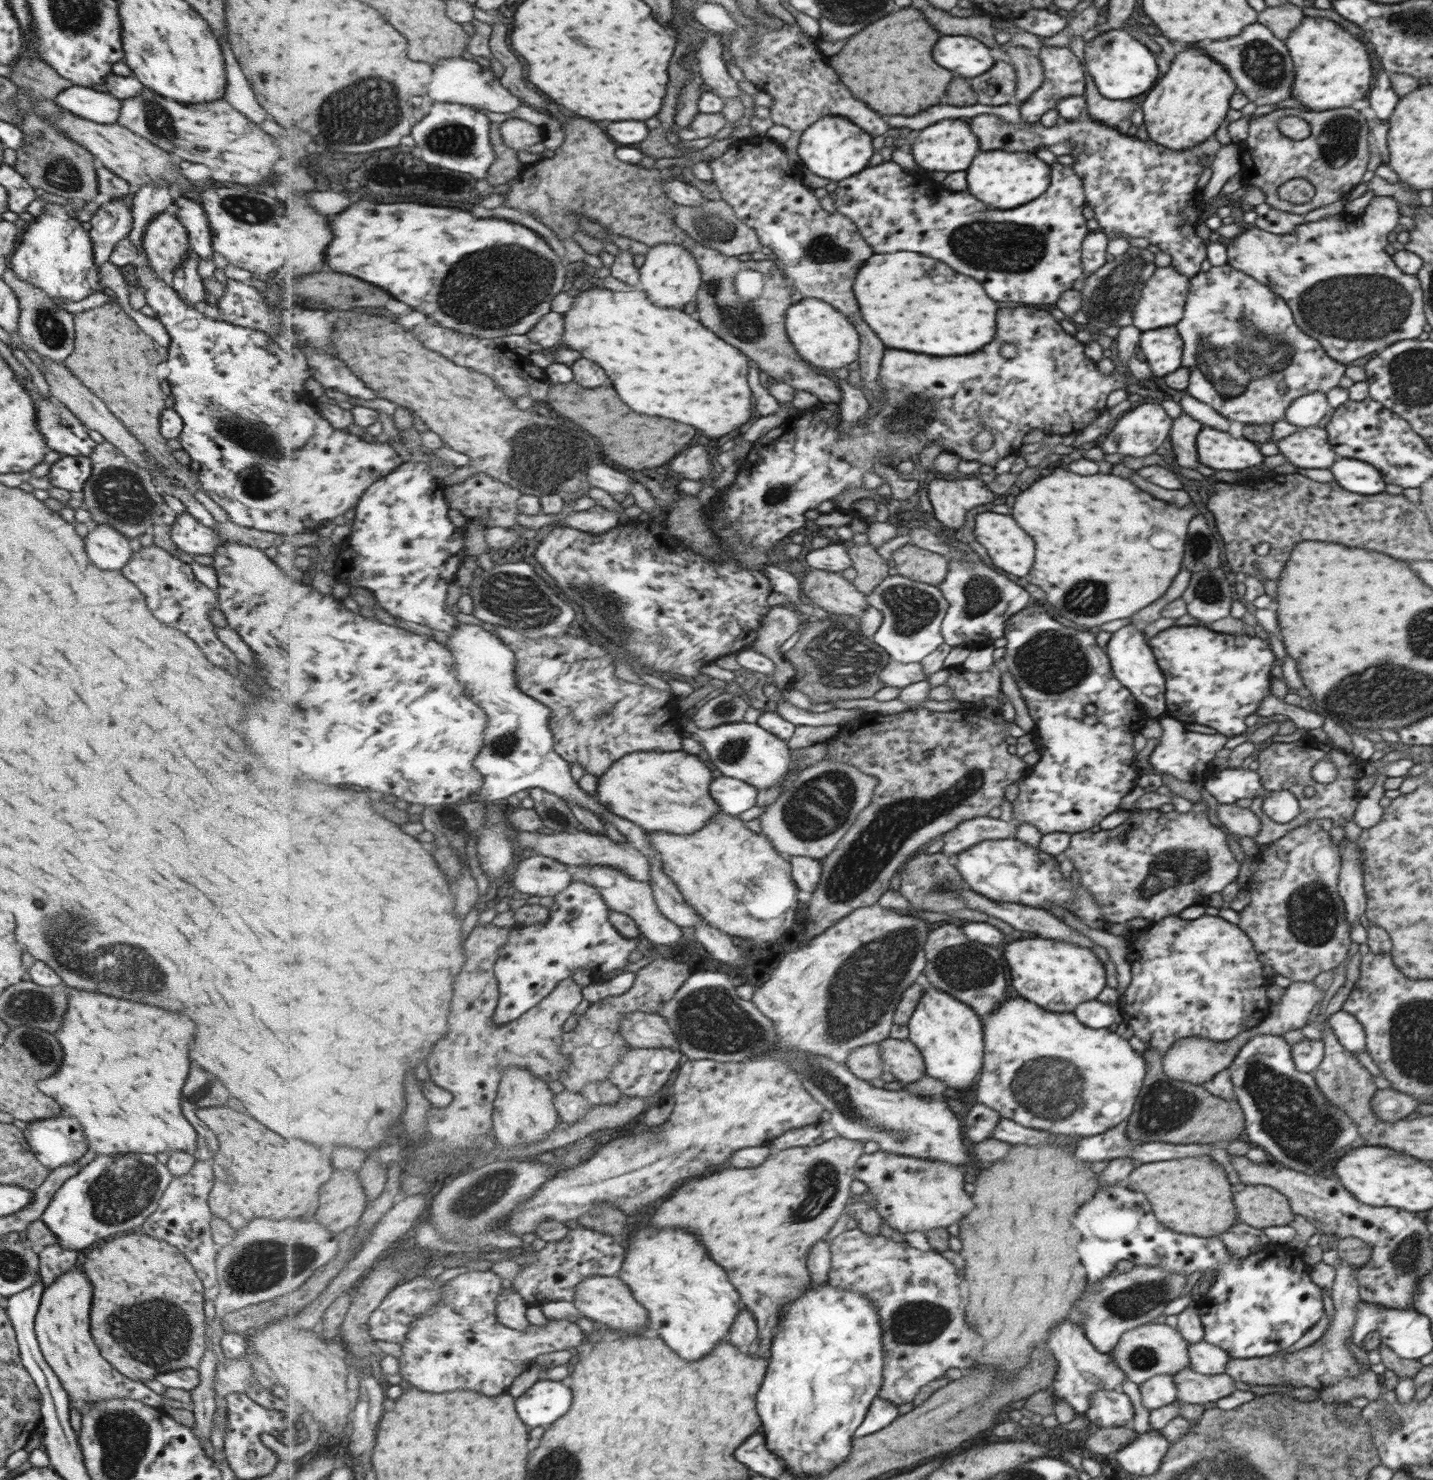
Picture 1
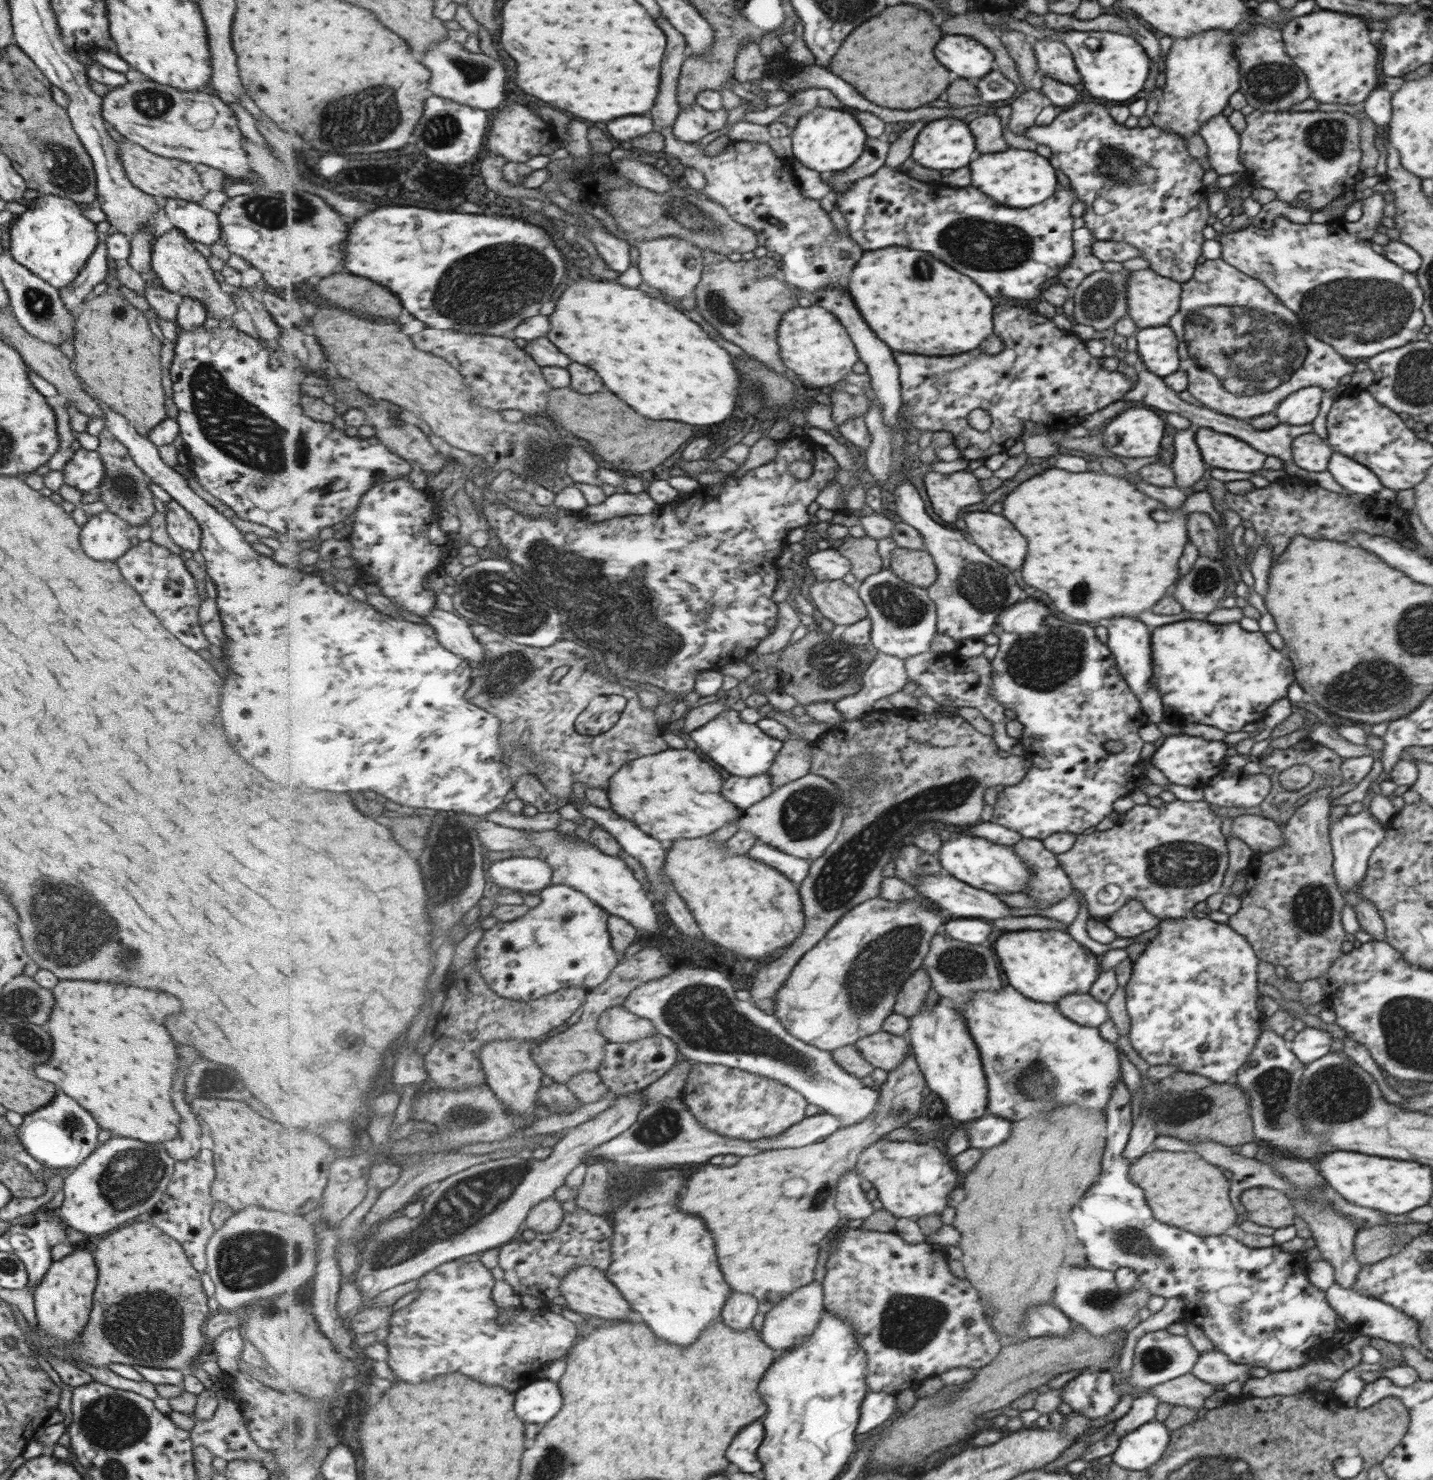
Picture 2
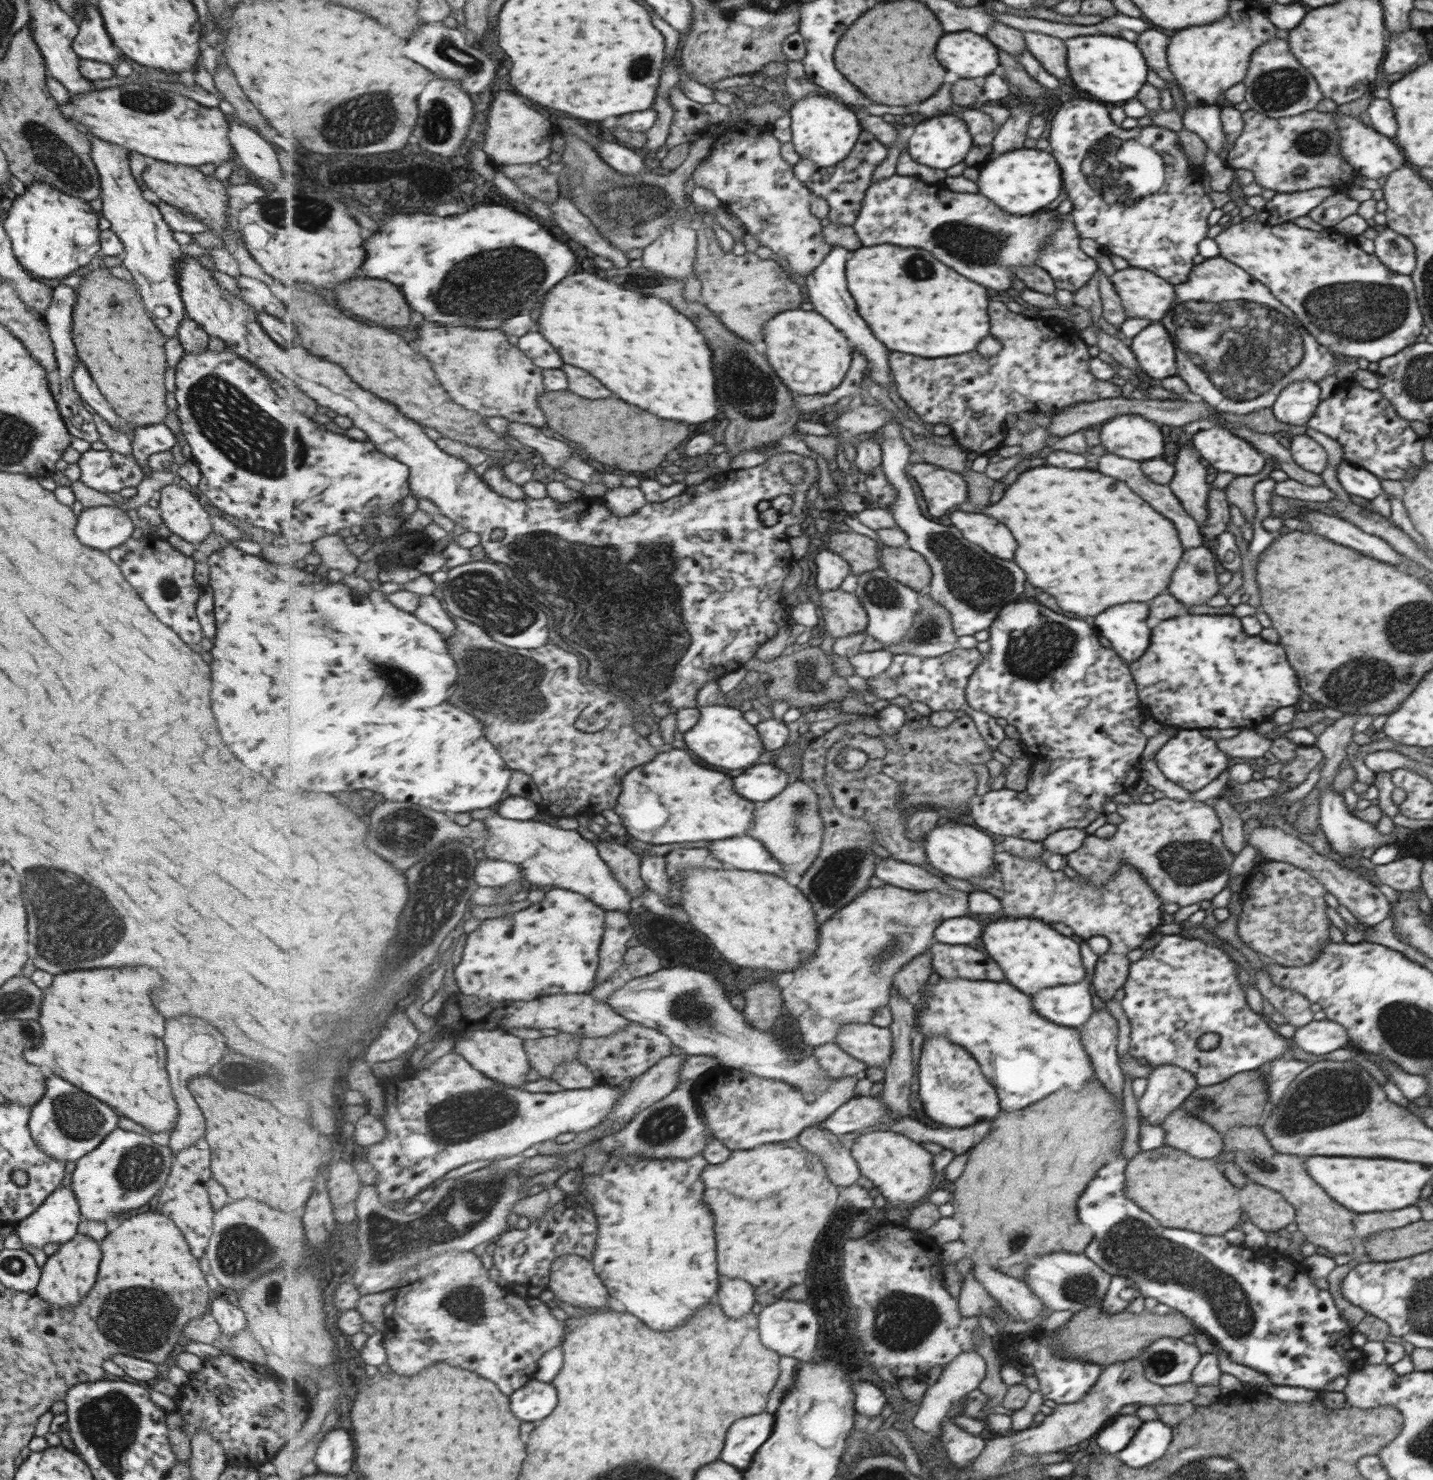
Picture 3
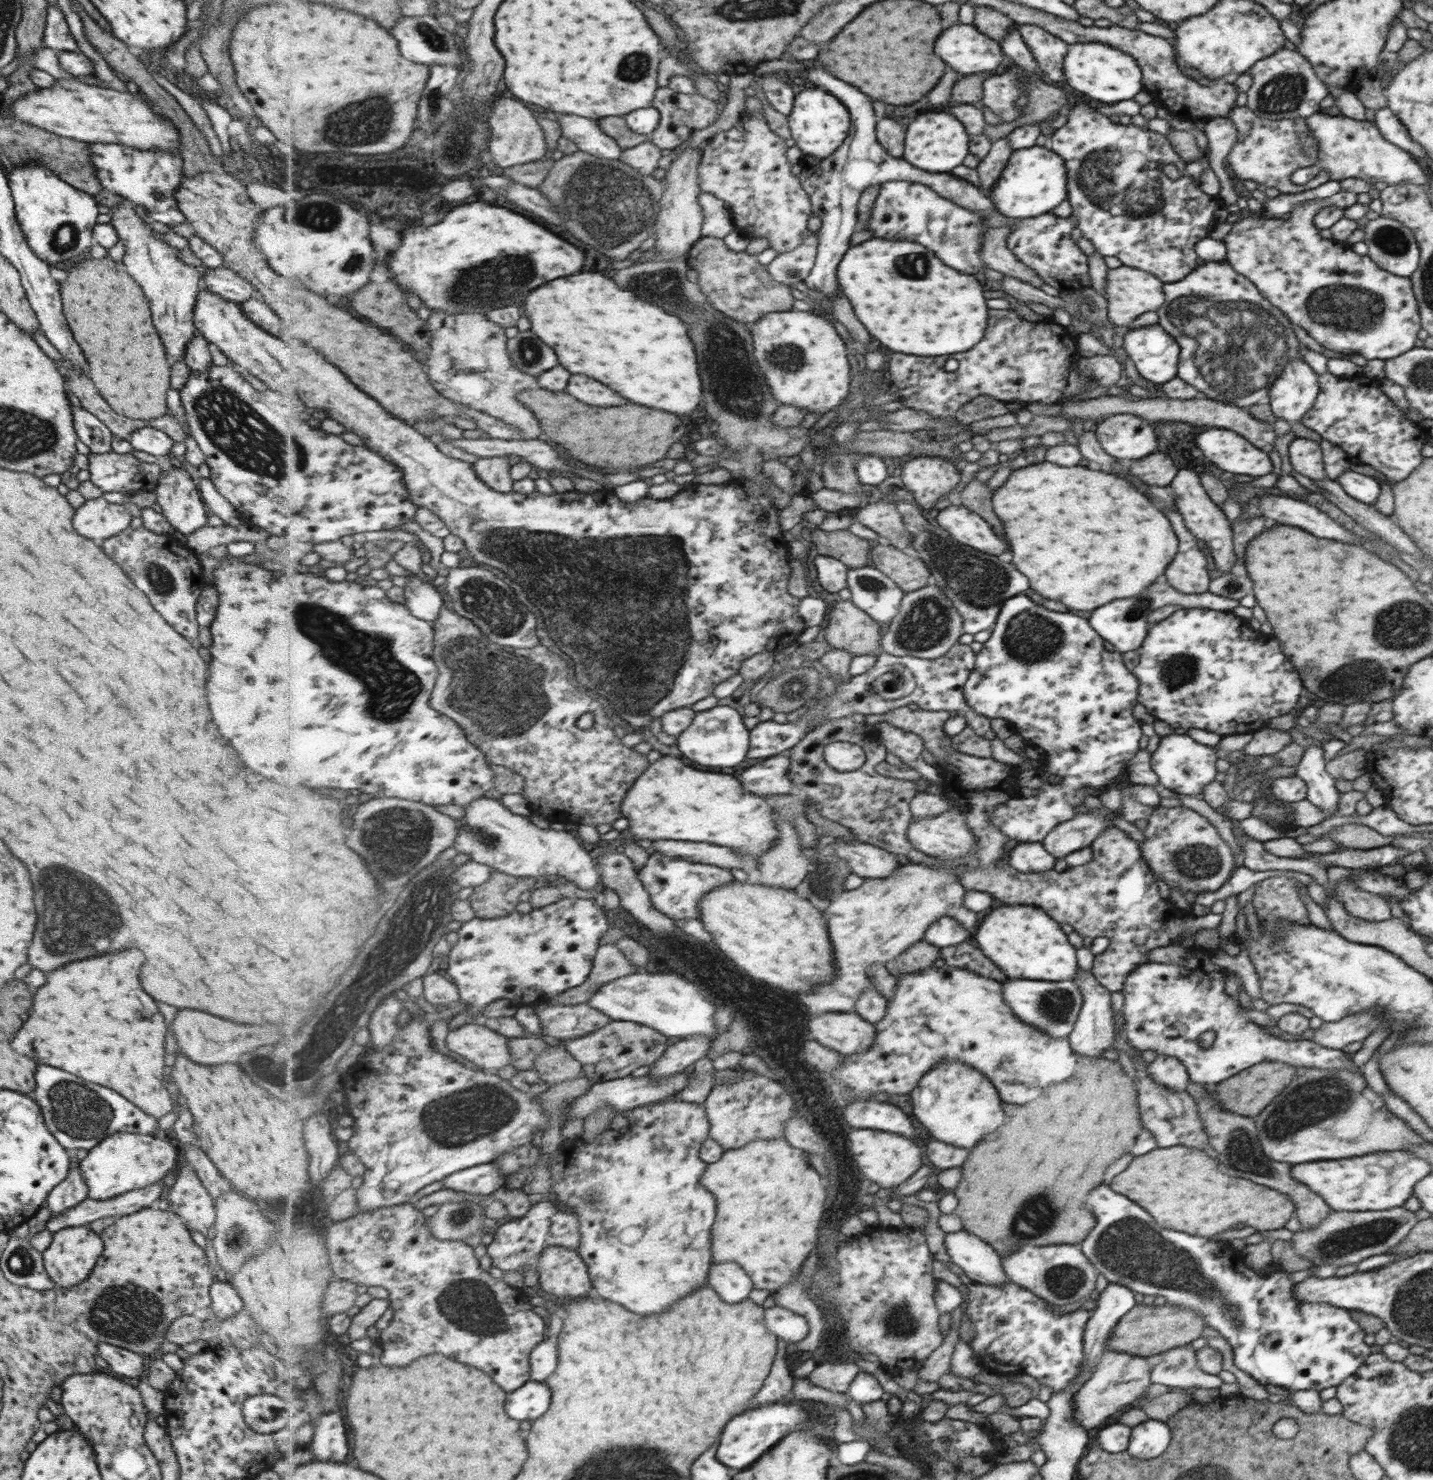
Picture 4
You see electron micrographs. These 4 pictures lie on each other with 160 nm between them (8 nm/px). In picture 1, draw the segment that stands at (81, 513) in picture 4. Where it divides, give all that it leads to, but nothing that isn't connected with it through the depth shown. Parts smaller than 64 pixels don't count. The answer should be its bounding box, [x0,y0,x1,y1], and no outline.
[82,524,132,571]

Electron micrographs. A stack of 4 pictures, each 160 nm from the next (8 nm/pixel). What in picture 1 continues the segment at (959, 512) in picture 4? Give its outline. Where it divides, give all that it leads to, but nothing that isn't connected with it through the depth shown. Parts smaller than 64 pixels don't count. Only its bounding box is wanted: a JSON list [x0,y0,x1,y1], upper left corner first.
[973,511,1033,576]

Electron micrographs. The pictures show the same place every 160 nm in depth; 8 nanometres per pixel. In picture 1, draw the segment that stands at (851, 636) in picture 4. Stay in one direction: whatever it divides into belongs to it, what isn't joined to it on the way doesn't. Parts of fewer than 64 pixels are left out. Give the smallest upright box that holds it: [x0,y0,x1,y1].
[802,568,870,616]

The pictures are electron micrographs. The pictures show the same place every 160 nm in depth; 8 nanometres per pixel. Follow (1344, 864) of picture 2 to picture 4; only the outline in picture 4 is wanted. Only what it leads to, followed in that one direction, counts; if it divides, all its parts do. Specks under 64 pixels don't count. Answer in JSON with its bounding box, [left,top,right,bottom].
[1294,745,1337,815]

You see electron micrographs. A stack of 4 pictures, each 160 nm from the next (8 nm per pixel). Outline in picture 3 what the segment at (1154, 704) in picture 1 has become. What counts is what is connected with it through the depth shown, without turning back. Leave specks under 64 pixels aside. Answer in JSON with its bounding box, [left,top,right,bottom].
[1093,604,1147,665]

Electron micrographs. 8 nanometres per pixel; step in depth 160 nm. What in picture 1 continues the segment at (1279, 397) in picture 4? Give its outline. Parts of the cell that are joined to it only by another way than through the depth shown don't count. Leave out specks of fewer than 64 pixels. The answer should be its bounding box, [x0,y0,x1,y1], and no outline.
[1284,392,1329,429]

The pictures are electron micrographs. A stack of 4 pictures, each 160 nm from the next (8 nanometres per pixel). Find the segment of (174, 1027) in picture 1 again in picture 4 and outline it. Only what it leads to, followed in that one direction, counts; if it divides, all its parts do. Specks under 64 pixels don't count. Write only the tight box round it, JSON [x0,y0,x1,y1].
[10,948,173,1120]

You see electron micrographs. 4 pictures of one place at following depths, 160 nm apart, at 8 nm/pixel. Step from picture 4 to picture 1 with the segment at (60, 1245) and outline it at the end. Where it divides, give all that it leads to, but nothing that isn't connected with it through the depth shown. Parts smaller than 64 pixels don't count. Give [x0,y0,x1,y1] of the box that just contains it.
[34,1267,165,1416]

